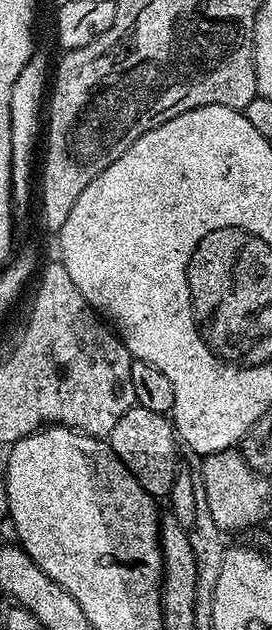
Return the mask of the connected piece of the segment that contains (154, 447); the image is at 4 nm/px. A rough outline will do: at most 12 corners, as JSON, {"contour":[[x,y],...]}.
{"contour":[[134,406],[107,437],[154,498],[177,477],[179,437],[164,412]]}

